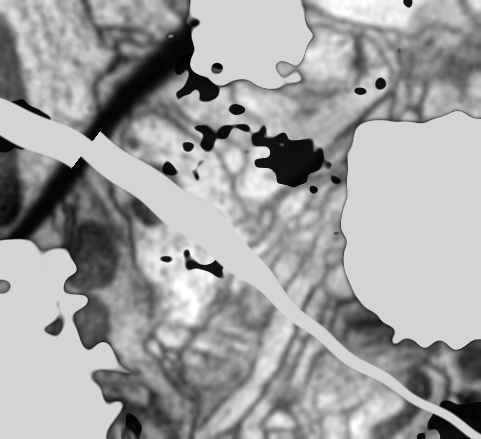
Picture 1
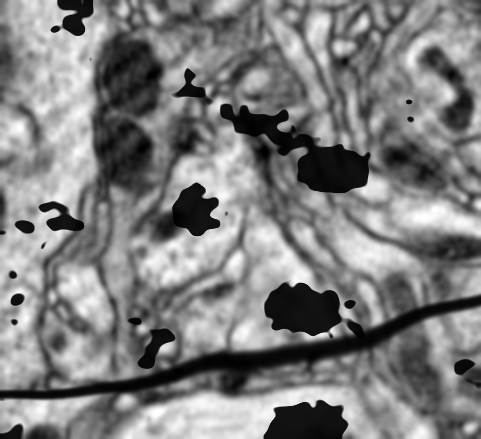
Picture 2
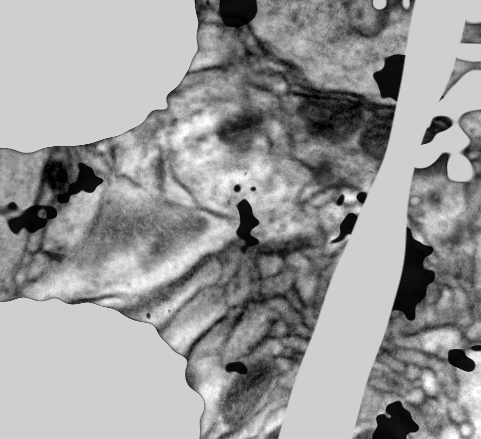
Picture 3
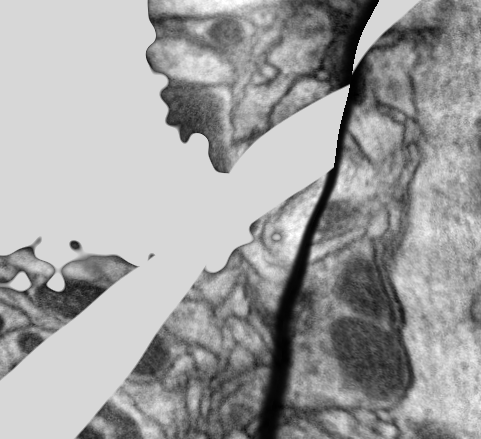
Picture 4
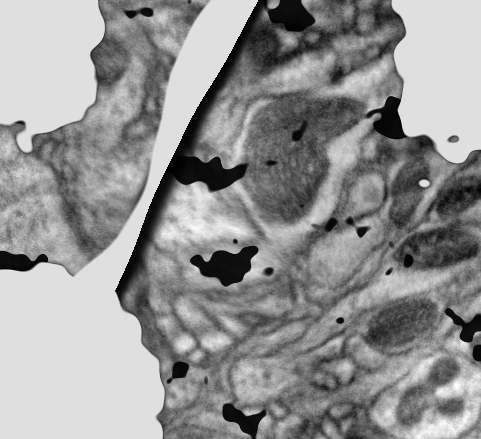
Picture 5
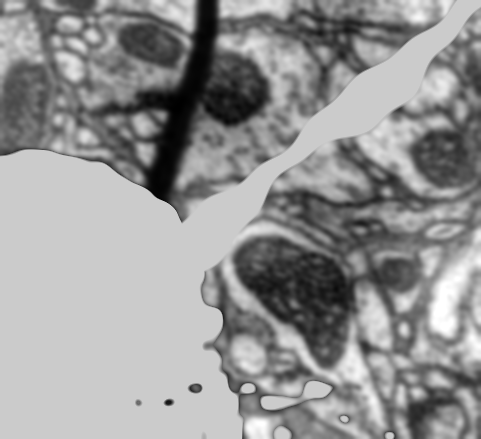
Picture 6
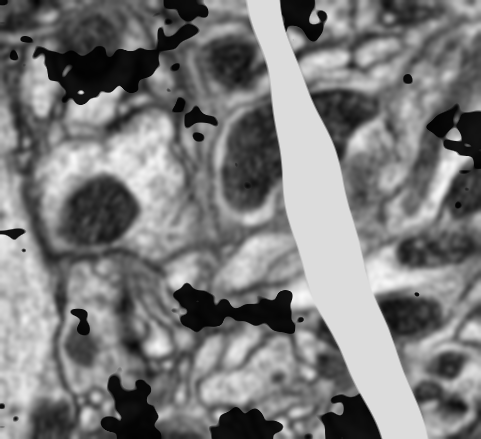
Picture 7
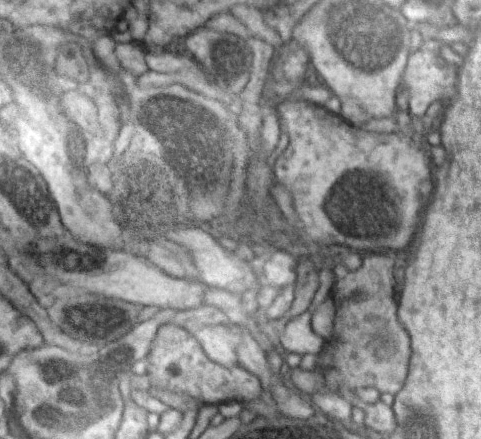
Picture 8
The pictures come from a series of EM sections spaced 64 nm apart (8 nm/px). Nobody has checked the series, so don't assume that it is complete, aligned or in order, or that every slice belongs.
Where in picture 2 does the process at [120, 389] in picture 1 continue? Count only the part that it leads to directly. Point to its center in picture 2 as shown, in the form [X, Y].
[204, 35]

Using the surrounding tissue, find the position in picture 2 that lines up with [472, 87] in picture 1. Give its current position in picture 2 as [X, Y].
[432, 352]

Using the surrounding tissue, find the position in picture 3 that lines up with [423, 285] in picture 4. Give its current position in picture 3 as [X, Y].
[334, 67]

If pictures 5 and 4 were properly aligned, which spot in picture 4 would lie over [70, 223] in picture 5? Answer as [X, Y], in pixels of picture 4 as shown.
[410, 229]

